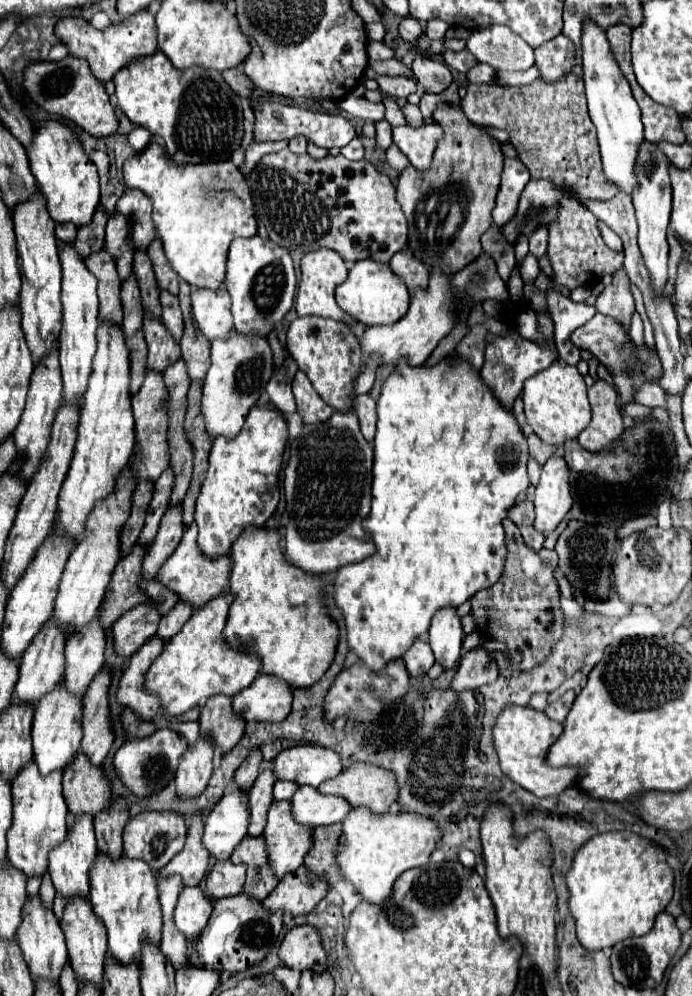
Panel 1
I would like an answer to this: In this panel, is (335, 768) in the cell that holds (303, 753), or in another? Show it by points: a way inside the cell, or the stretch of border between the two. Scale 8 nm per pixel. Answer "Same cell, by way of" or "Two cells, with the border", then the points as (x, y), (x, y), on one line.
Same cell, by way of (317, 765)

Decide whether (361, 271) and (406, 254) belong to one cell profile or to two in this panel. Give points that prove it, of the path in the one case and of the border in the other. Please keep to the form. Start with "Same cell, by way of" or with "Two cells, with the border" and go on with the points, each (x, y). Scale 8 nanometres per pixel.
Two cells, with the border (389, 263), (390, 268), (395, 272), (395, 275), (398, 275), (400, 278), (402, 278), (403, 283), (406, 283), (408, 292), (411, 295)

